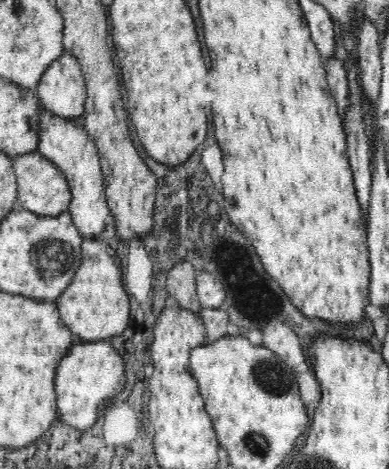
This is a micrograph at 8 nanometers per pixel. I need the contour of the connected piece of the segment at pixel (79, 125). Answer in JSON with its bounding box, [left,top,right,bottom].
[37,111,111,239]

